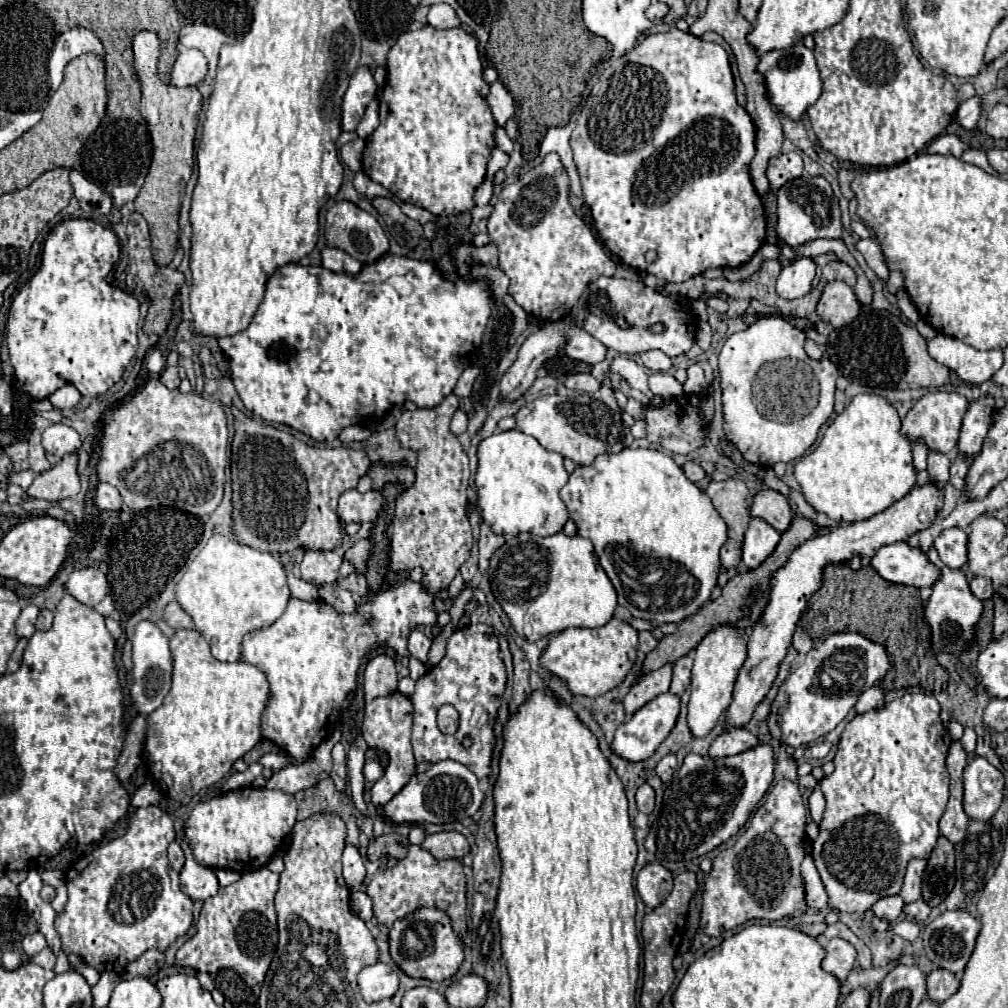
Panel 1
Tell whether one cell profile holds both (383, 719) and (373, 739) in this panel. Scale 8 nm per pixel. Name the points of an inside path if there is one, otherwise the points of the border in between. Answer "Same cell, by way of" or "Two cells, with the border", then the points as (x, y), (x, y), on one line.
Same cell, by way of (378, 727)

